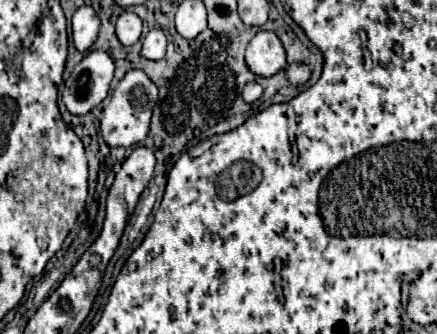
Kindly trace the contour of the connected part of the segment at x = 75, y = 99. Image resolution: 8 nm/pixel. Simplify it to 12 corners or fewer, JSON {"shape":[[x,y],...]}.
{"shape":[[88,51],[64,83],[74,115],[100,105],[114,77],[106,51]]}

